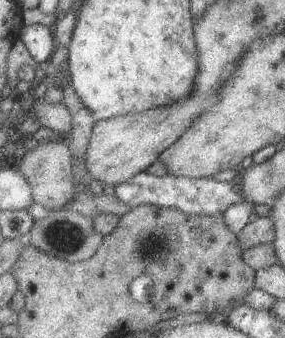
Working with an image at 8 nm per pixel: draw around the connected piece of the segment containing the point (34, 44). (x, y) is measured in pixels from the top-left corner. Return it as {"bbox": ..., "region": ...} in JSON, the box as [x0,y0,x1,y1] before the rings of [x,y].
{"bbox":[21,24,56,63],"region":[[[42,24],[24,26],[21,40],[37,63],[46,62],[54,54],[56,44],[54,29]]]}

